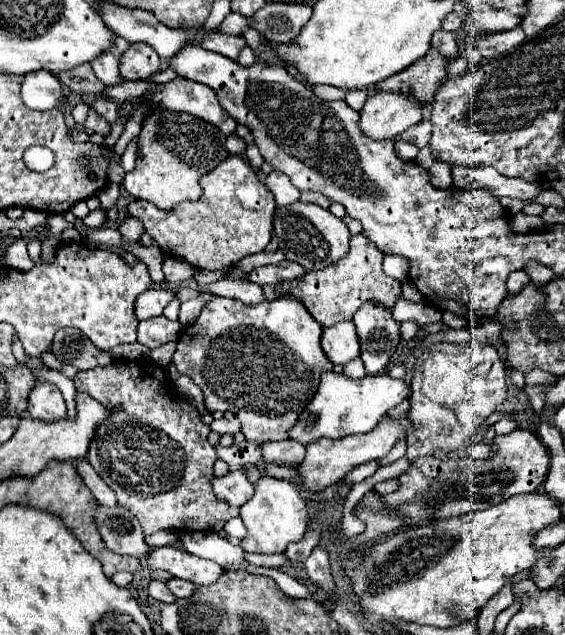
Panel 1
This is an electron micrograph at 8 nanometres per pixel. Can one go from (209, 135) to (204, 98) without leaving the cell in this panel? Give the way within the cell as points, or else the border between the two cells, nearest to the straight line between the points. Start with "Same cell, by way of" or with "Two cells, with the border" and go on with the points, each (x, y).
Two cells, with the border (151, 111), (159, 107), (176, 113), (186, 112), (187, 114), (192, 114), (198, 119), (214, 124), (228, 137)

